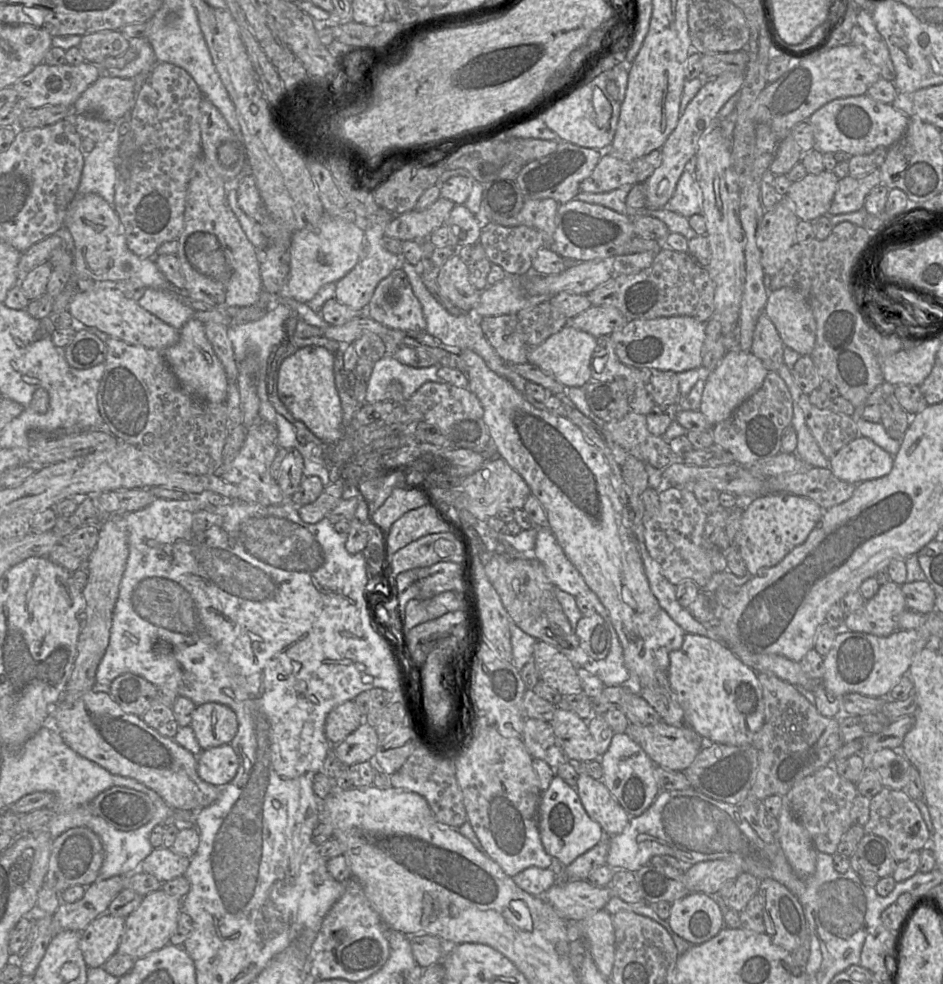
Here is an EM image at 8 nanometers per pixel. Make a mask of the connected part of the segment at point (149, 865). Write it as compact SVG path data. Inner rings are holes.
M153 848L138 870L154 875L162 883L185 874L191 858L176 853L171 848Z

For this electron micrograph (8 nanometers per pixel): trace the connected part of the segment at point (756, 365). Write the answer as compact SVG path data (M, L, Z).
M739 348L728 350L705 379L699 411L712 426L726 420L738 406L761 388L768 372L762 361L751 351L742 351Z

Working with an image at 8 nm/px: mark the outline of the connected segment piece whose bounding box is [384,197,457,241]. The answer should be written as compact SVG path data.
M440 197L426 210L394 215L384 234L401 241L426 240L435 229L444 225L455 205L453 201Z

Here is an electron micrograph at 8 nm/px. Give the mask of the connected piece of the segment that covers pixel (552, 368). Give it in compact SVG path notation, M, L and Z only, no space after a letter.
M568 324L530 352L527 363L538 366L566 388L581 388L591 380L590 362L596 345L596 337Z

